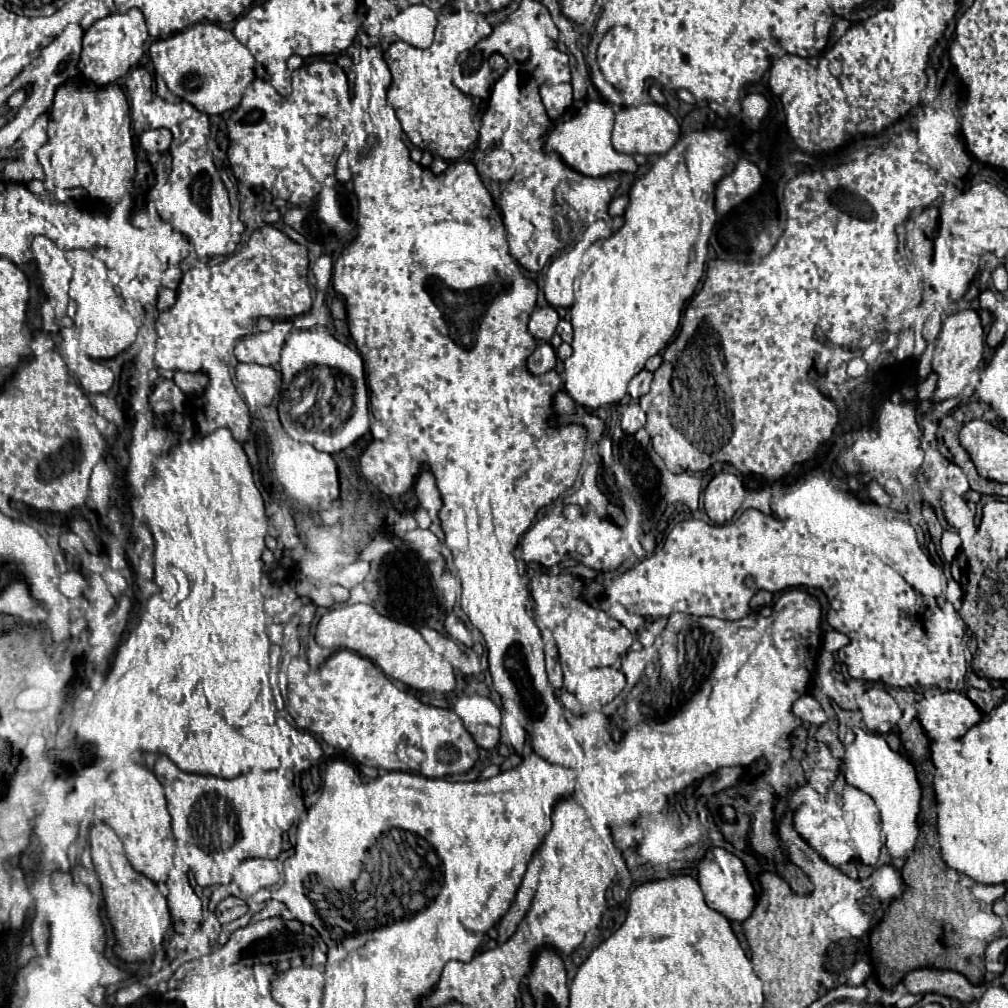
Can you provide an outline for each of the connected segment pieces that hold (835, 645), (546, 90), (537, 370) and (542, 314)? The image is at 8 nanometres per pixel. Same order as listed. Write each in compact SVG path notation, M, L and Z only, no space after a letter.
M828 631L828 633L824 635L824 649L830 651L830 653L836 653L836 651L842 649L846 643L848 643L848 637L846 637L844 633L840 633L840 631Z
M542 83L540 89L540 99L546 109L548 119L558 119L570 105L572 105L572 87L568 83L552 85L552 83Z
M540 343L532 355L526 359L526 367L532 375L542 375L542 373L548 373L552 371L556 365L556 353L552 349L552 345L548 343Z
M544 307L544 309L536 309L530 315L528 321L528 331L536 341L550 341L550 337L556 331L558 325L558 313L552 307Z

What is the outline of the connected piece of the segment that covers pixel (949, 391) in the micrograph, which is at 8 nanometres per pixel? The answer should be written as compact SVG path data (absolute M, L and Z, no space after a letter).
M960 311L956 315L950 315L942 331L936 339L936 351L932 357L932 373L936 375L936 391L932 395L932 403L942 403L946 399L952 399L962 393L962 389L968 385L970 373L978 369L982 355L984 355L984 331L982 323L976 311Z

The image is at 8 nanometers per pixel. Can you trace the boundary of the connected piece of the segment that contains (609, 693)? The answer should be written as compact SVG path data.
M602 667L584 673L576 687L576 699L588 709L600 709L610 703L626 685L626 677L616 667Z

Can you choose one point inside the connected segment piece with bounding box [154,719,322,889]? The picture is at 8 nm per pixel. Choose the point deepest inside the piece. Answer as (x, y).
(217, 823)

